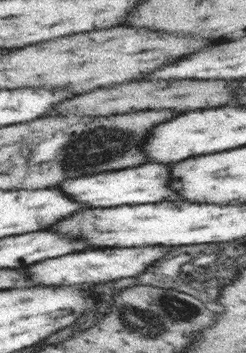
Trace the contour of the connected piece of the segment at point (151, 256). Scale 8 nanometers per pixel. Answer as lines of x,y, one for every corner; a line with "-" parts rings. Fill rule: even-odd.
130,247
130,249
106,249
106,251
82,251
64,255
58,259
48,259
42,263
32,265
30,269
30,285
78,285
78,283
96,283
96,277
100,281
114,281
128,275
138,275
144,271
146,265
152,265
154,261
162,259
166,255
164,247

